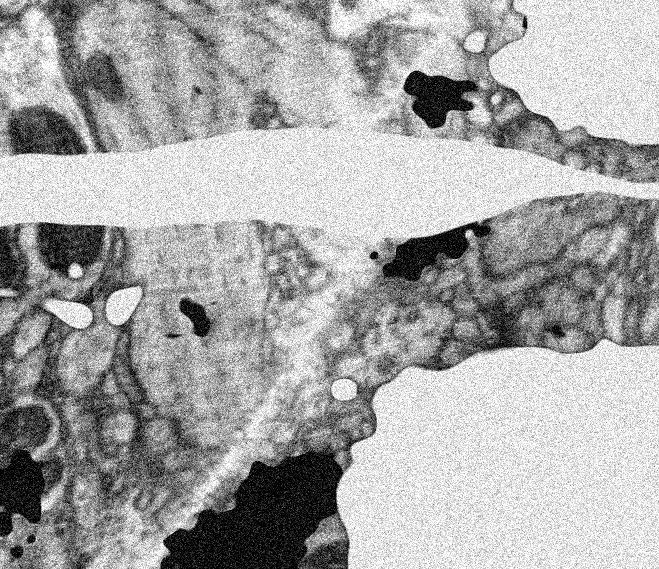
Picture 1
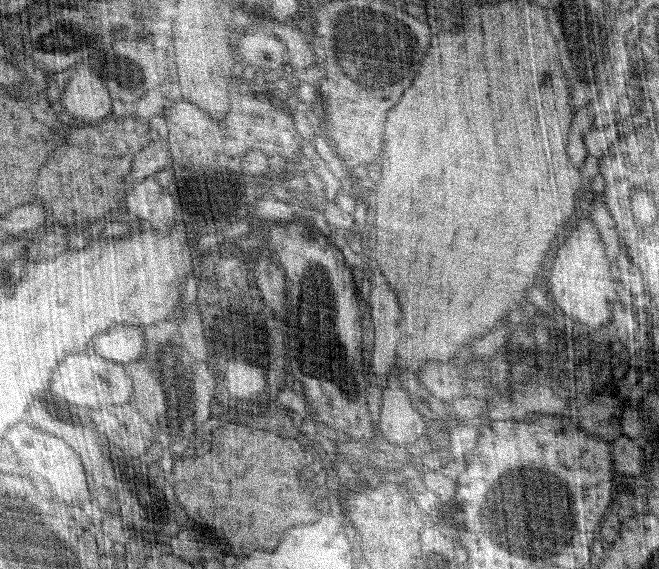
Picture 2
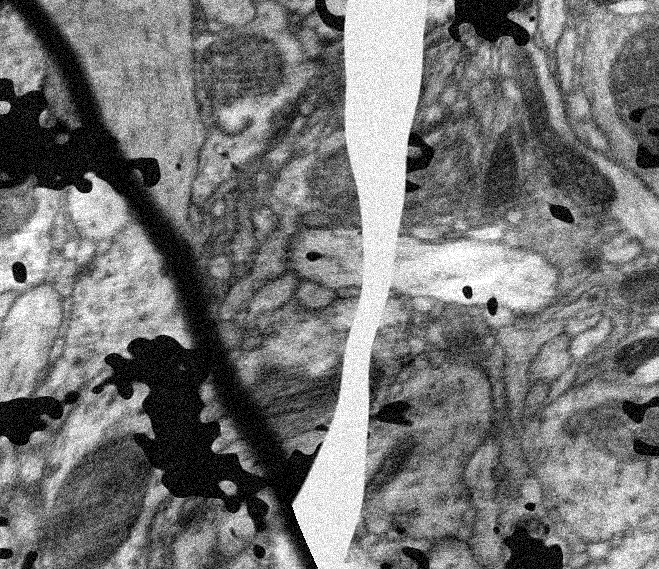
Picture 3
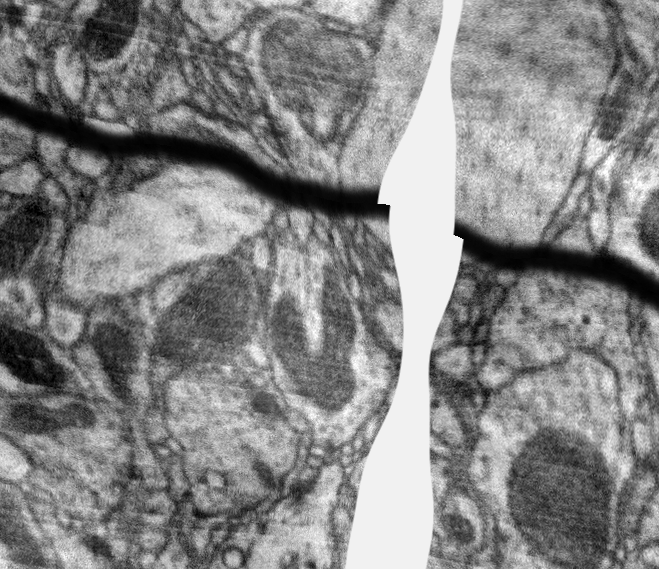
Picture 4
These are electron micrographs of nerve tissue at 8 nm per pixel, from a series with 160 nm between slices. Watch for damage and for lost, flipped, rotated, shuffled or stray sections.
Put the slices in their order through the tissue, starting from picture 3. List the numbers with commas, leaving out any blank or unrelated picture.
3, 4, 2, 1

